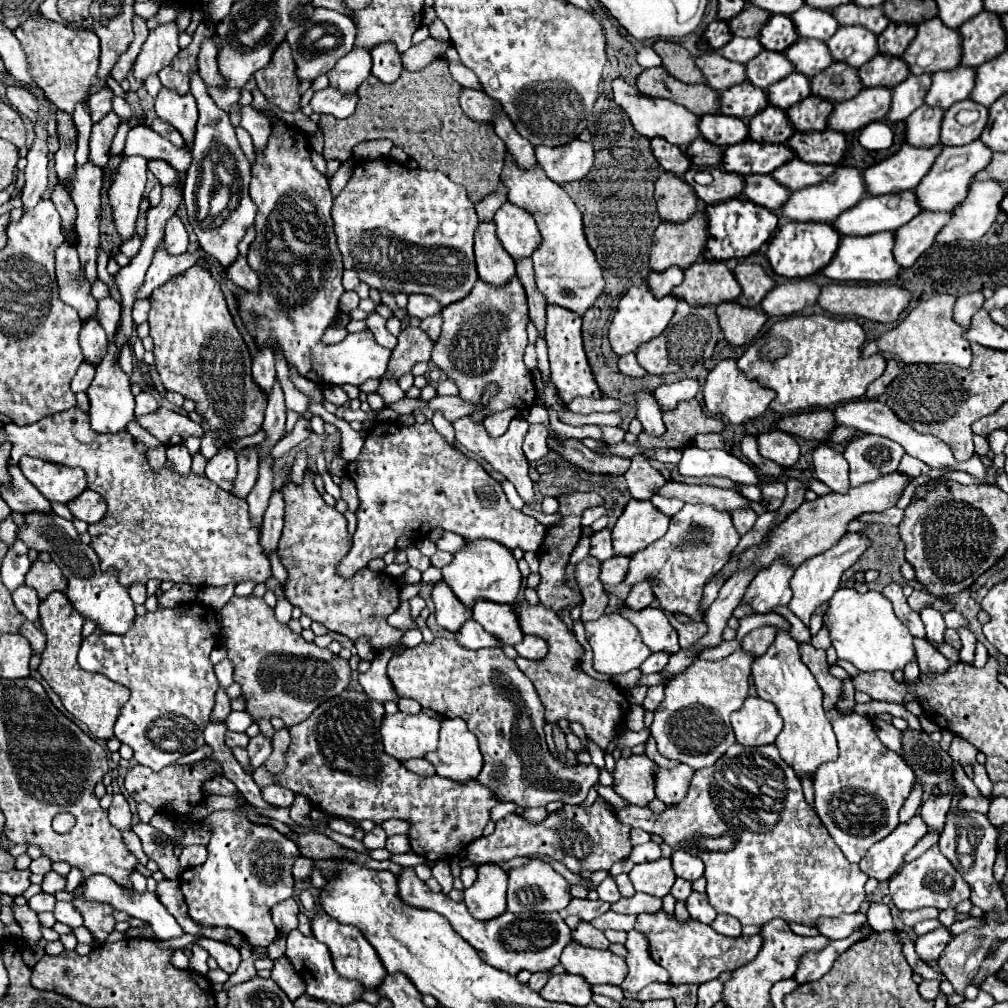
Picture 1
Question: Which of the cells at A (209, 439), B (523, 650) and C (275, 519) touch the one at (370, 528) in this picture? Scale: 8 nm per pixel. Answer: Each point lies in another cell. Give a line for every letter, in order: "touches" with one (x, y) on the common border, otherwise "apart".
A: apart
B: apart
C: apart

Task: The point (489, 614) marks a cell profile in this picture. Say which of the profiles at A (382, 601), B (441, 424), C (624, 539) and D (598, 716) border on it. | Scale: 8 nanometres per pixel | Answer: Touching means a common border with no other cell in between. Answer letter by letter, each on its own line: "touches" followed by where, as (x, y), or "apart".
A: apart
B: apart
C: apart
D: touches (518, 619)

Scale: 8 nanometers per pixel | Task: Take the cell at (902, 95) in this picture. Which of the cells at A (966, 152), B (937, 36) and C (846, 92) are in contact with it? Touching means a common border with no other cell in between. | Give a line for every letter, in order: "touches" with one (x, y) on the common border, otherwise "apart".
A: apart
B: touches (921, 74)
C: apart

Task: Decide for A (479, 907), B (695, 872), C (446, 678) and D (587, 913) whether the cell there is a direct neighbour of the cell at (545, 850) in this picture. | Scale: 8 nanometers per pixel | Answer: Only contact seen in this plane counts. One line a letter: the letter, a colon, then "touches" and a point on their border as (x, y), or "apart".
A: touches (487, 862)
B: apart
C: touches (573, 803)
D: apart

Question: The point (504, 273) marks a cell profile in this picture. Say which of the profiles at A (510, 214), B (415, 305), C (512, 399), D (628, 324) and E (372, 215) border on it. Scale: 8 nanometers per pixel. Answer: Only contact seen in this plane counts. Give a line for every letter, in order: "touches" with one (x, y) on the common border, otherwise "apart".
A: touches (501, 243)
B: apart
C: touches (496, 286)
D: apart
E: touches (474, 252)

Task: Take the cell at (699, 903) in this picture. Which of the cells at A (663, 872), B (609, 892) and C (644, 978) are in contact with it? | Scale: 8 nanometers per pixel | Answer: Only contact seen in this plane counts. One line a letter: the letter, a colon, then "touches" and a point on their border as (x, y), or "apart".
A: apart
B: apart
C: apart

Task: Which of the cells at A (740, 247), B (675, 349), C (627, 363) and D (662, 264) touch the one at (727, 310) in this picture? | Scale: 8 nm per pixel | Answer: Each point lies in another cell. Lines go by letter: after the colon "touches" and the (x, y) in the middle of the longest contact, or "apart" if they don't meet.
A: apart
B: touches (718, 321)
C: apart
D: apart

